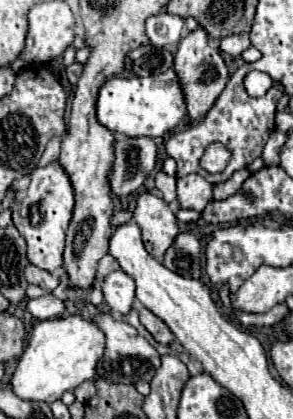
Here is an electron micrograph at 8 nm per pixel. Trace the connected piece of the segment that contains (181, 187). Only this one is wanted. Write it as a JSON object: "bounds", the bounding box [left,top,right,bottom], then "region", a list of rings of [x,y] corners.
{"bounds":[178,174,212,212],"region":[[[190,174],[178,180],[178,202],[184,210],[202,212],[212,200],[212,186],[198,174]]]}

